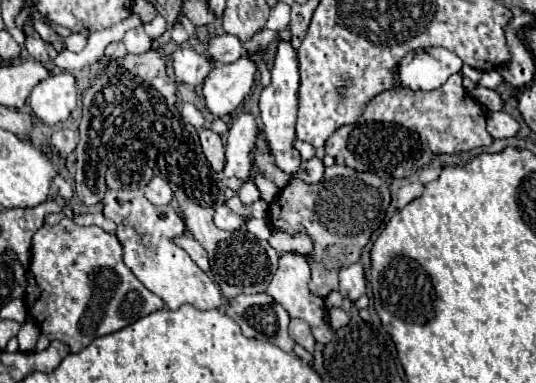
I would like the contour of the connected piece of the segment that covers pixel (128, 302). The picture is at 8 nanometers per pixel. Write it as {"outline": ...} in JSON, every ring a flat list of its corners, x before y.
{"outline":[[62,218,62,220,60,220,58,224,54,224,54,226,44,224,44,226,34,234,32,244,30,244,30,262,28,262,28,266,26,266,26,290,24,290,24,302,26,302,28,316,30,316,32,320,36,320,40,332,46,334,48,340,60,340,60,342,68,344,68,346,70,346,70,352,74,352,74,354,80,352,82,348,86,348,92,340,96,340,96,338,100,338,100,336,106,336,106,334,112,334,112,332,118,332,118,330,122,330,124,326,134,324,136,320,140,320,140,318,144,318,144,316,148,316,148,314,152,314,152,312,164,308,164,302,162,302,156,294,152,294,150,290,146,290,144,284,142,284,142,282,140,282,140,280,138,280,138,278,126,268,124,258,122,258,122,246,120,246,120,242,118,242,116,236,112,236,112,234,108,234,108,232,104,232,102,228,96,228,96,226,88,226,88,228,76,226,70,218]]}

